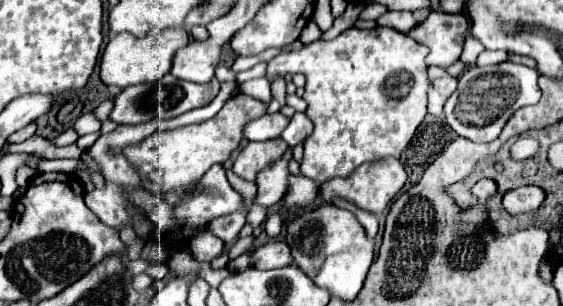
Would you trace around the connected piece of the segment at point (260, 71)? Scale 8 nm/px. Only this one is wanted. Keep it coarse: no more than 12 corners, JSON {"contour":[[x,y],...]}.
{"contour":[[266,62],[252,66],[246,72],[238,74],[238,84],[264,78],[266,76]]}

